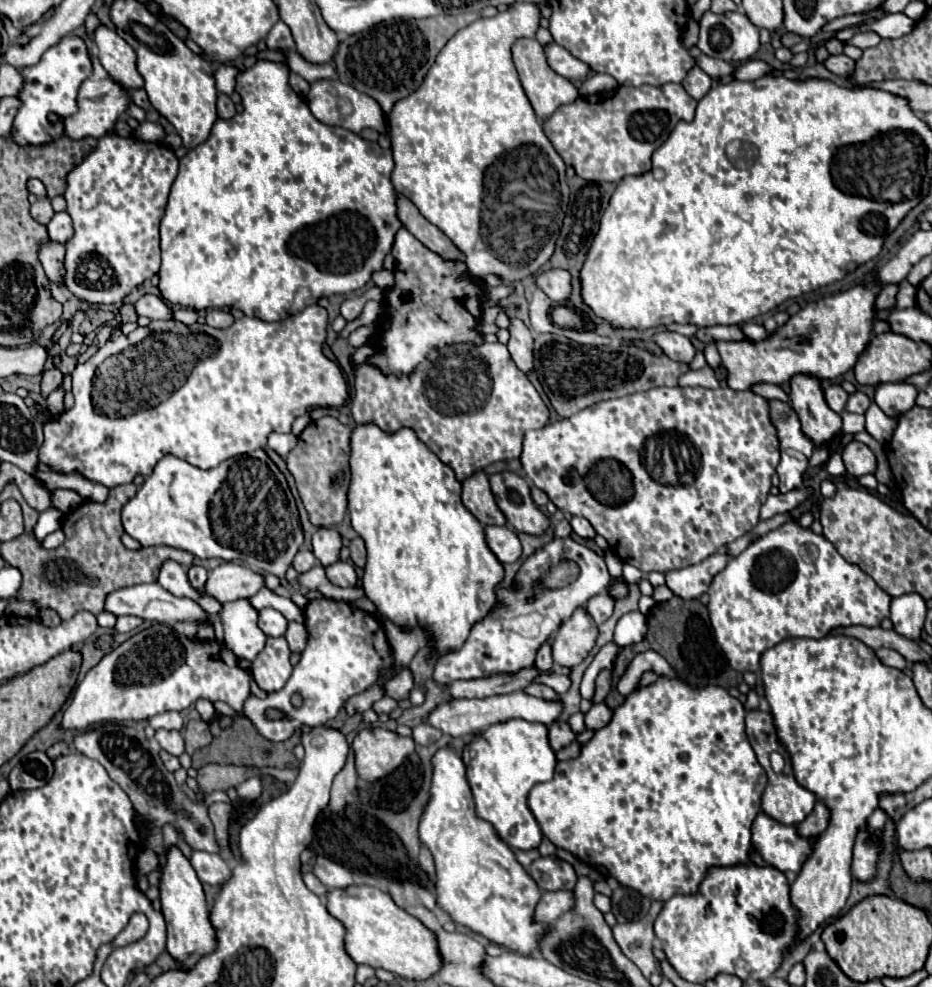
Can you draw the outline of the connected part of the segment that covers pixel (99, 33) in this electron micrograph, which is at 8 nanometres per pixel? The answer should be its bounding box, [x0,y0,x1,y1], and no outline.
[95,27,143,89]

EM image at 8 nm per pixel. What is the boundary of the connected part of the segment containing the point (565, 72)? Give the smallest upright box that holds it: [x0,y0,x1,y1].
[543,41,591,81]

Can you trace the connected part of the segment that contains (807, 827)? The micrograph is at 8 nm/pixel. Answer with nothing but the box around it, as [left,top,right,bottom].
[795,801,829,837]

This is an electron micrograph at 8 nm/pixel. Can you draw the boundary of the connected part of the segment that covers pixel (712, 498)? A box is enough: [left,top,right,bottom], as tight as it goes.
[519,387,779,573]

